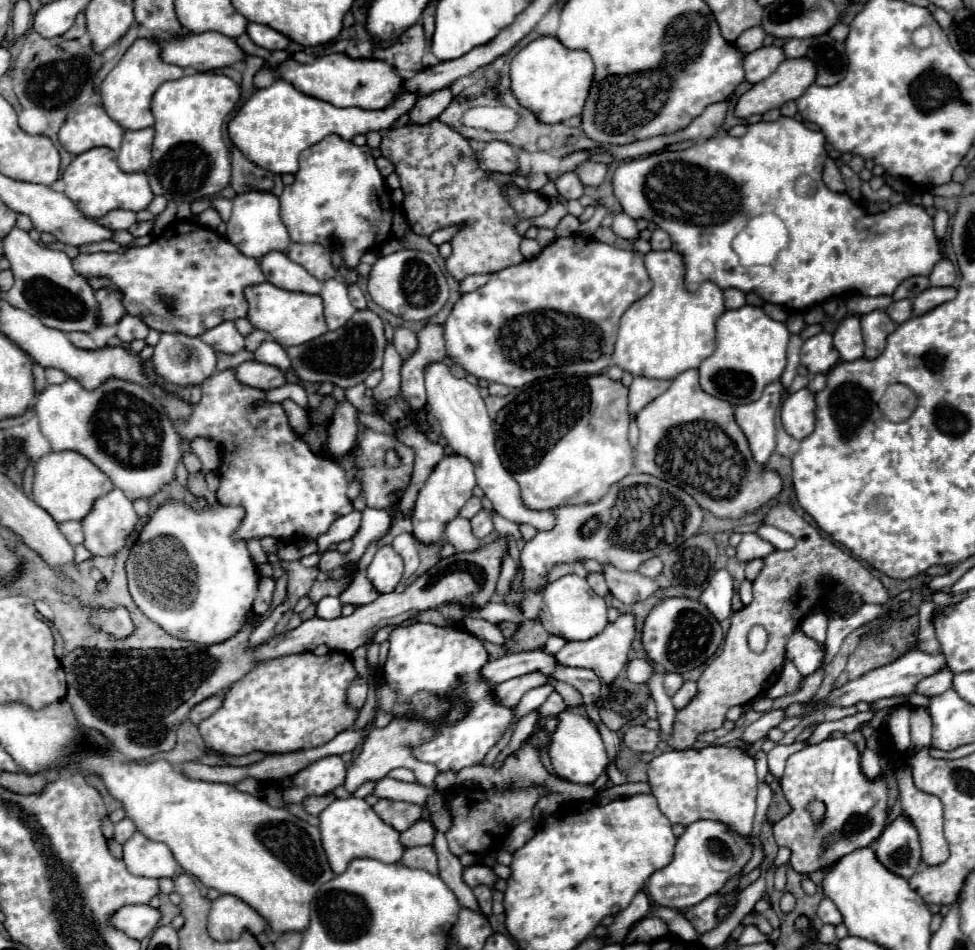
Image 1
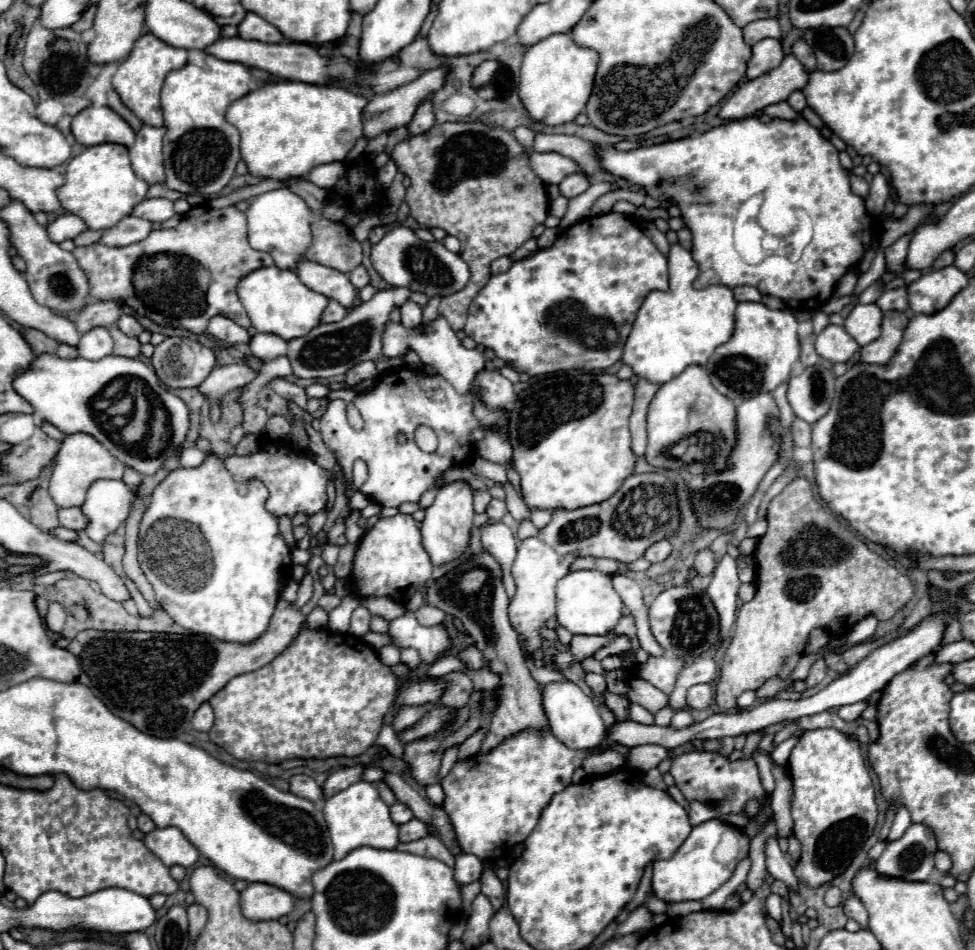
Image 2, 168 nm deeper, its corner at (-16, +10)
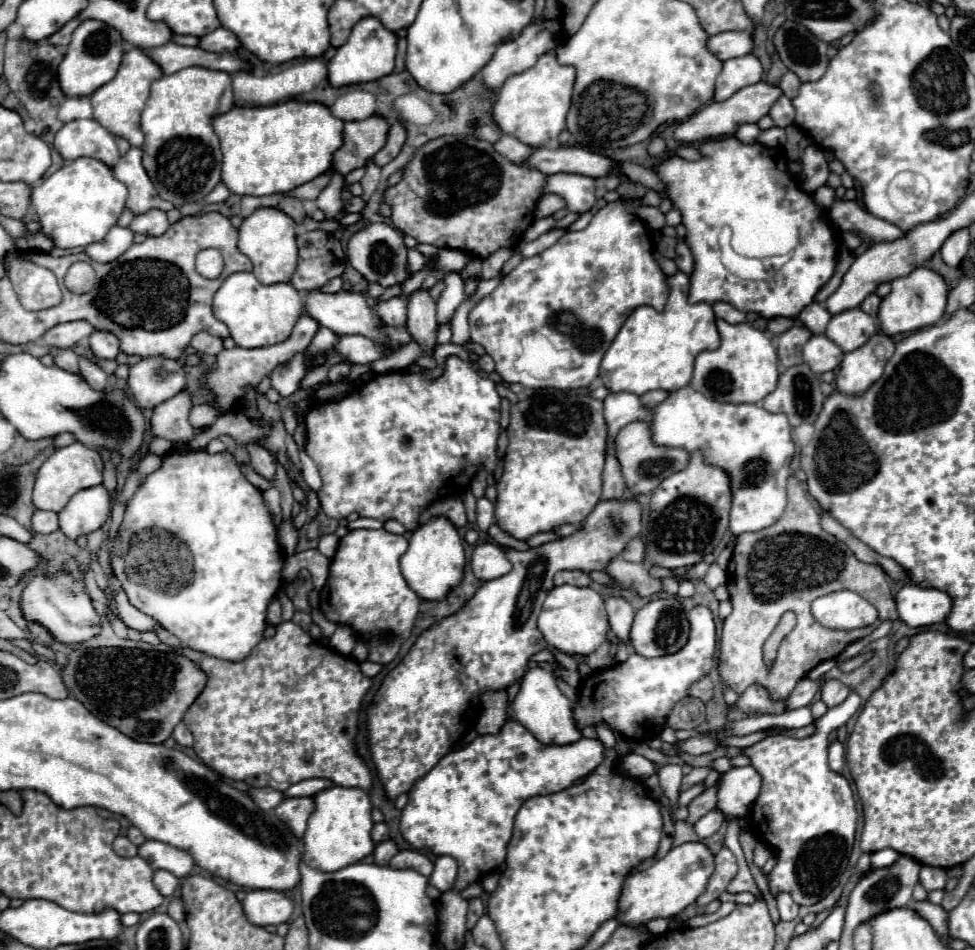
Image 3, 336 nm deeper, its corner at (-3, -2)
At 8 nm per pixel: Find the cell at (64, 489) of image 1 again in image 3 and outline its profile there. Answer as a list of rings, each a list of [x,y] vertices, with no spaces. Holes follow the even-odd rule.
[[[73,442],[71,446],[55,450],[37,472],[37,482],[35,482],[35,490],[33,490],[35,508],[61,512],[75,492],[79,492],[83,488],[99,486],[103,482],[103,468],[105,468],[105,464],[101,460],[101,454],[93,448],[83,446],[81,442]]]

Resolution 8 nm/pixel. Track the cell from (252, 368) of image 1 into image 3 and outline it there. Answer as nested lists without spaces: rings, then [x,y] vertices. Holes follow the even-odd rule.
[[[179,392],[171,400],[159,404],[151,418],[151,432],[165,440],[193,440],[195,428],[189,424],[189,412],[193,408],[193,396]]]

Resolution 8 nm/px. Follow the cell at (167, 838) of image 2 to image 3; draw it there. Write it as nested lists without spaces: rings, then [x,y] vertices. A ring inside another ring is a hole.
[[[147,840],[139,846],[139,856],[147,860],[153,870],[167,870],[177,878],[185,878],[193,868],[193,858],[187,852],[157,840]]]

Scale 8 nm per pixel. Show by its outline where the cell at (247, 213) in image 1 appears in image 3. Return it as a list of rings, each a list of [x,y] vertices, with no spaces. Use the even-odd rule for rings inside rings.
[[[257,208],[251,216],[243,218],[239,226],[239,250],[253,262],[253,274],[261,284],[289,282],[297,268],[297,242],[295,220],[279,208]]]

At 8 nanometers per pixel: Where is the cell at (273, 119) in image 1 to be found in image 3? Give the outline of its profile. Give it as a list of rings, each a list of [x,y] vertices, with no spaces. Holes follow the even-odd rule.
[[[293,98],[271,106],[235,106],[219,114],[213,128],[223,150],[221,180],[239,196],[291,192],[325,174],[333,164],[333,154],[343,146],[343,120],[333,116],[329,106]]]

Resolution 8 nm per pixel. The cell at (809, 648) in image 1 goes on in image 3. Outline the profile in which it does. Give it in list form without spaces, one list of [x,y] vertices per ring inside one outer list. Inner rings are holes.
[[[835,678],[823,680],[823,684],[821,684],[821,700],[823,700],[829,708],[841,704],[847,696],[849,696],[849,688],[847,688],[845,684],[841,684],[841,682],[835,680]]]

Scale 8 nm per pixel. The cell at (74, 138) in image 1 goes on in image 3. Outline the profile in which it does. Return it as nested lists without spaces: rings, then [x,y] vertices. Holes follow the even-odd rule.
[[[73,120],[63,124],[55,134],[53,146],[65,162],[91,156],[113,168],[121,158],[113,134],[97,120]]]

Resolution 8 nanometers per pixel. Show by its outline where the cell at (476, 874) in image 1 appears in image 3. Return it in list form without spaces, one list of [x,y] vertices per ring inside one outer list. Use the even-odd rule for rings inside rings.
[[[439,856],[435,860],[435,870],[429,876],[429,882],[441,892],[447,892],[455,888],[455,876],[457,876],[455,860],[451,860],[451,856]]]

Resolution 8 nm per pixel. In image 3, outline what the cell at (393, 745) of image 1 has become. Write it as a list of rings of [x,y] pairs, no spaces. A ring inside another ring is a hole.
[[[299,796],[299,798],[287,798],[283,804],[279,804],[275,808],[275,814],[279,820],[283,820],[285,824],[291,826],[291,830],[295,832],[297,838],[301,838],[305,832],[305,826],[307,826],[307,818],[311,816],[313,810],[315,810],[315,798]]]

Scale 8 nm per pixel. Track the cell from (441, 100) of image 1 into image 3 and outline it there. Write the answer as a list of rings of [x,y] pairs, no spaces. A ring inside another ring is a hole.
[[[395,122],[389,130],[389,138],[387,138],[387,144],[377,152],[377,156],[373,156],[373,162],[377,166],[385,166],[389,164],[399,152],[401,148],[405,146],[405,140],[407,140],[407,130],[401,122]]]

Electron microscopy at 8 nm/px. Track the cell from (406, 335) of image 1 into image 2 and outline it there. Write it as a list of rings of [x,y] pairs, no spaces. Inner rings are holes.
[[[406,300],[402,306],[400,306],[400,312],[402,312],[402,324],[412,328],[412,326],[418,326],[422,322],[422,308],[412,302],[412,300]]]

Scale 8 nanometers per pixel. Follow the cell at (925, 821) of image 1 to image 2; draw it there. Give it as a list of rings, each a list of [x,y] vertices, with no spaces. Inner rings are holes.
[[[938,850],[934,855],[935,867],[940,874],[948,874],[948,870],[952,868],[952,860],[950,860],[950,856],[946,854],[946,852],[942,852],[942,850]]]

